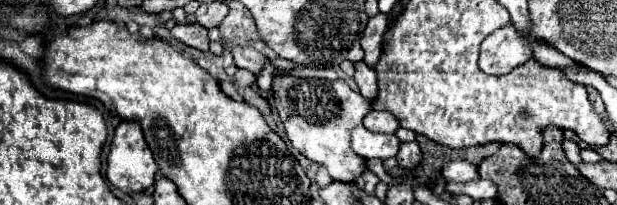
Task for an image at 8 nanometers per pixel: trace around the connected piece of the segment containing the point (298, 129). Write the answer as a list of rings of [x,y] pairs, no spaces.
[[[286,72],[274,74],[270,92],[274,96],[274,104],[288,140],[302,156],[326,168],[328,174],[340,182],[352,182],[362,174],[366,168],[364,160],[350,148],[352,128],[358,126],[368,112],[372,112],[370,102],[362,94],[354,92],[344,80],[328,82],[316,78],[300,78]]]

